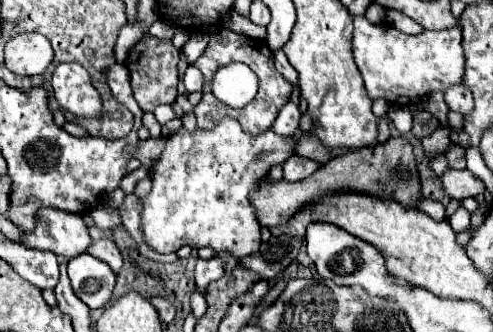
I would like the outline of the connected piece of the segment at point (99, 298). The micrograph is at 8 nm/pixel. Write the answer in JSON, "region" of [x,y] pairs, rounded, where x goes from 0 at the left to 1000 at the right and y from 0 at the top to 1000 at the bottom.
{"region":[[[166,762],[138,786],[138,834],[154,895],[162,895],[183,931],[203,931],[223,907],[235,828],[211,786]]]}

